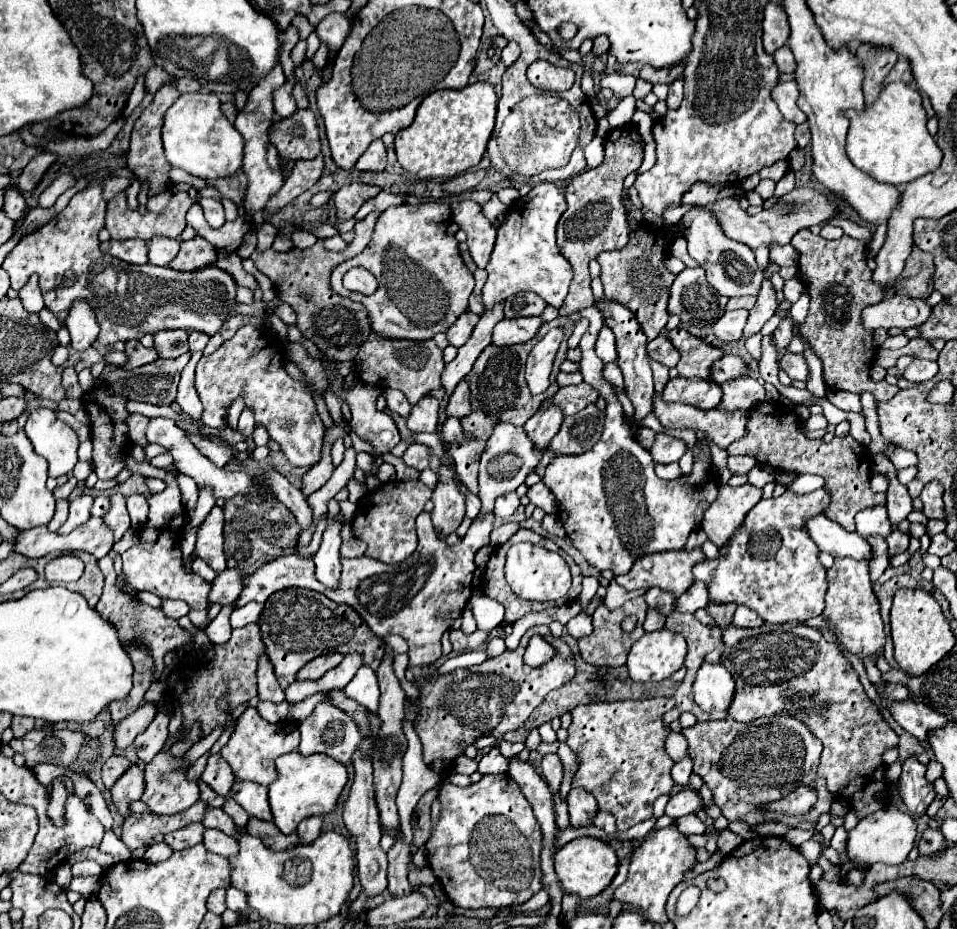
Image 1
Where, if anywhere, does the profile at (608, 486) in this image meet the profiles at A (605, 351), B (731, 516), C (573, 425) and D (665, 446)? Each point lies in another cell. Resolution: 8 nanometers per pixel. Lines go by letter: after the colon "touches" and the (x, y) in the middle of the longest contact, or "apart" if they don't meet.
A: touches (595, 349)
B: touches (709, 506)
C: touches (590, 448)
D: touches (651, 457)

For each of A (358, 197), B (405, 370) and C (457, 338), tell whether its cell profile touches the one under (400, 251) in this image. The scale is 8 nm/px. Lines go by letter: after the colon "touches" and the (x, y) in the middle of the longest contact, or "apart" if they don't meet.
A: apart
B: touches (400, 338)
C: touches (455, 320)

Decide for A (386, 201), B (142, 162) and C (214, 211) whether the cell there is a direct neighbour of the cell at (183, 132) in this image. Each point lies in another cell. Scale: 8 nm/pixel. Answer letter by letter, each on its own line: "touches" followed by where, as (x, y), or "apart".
A: apart
B: touches (161, 132)
C: apart

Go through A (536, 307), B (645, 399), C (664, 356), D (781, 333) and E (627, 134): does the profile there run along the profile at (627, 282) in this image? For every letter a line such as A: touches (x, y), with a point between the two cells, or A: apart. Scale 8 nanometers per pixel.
A: apart
B: touches (631, 312)
C: touches (655, 337)
D: apart
E: touches (622, 246)

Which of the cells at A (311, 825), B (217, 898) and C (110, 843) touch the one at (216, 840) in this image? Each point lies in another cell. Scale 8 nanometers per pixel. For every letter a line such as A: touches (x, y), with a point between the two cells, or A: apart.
A: apart
B: apart
C: apart

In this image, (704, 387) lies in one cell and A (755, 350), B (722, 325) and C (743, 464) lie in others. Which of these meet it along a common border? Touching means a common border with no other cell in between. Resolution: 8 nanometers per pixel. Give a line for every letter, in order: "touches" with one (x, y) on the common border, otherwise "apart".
A: apart
B: apart
C: apart

